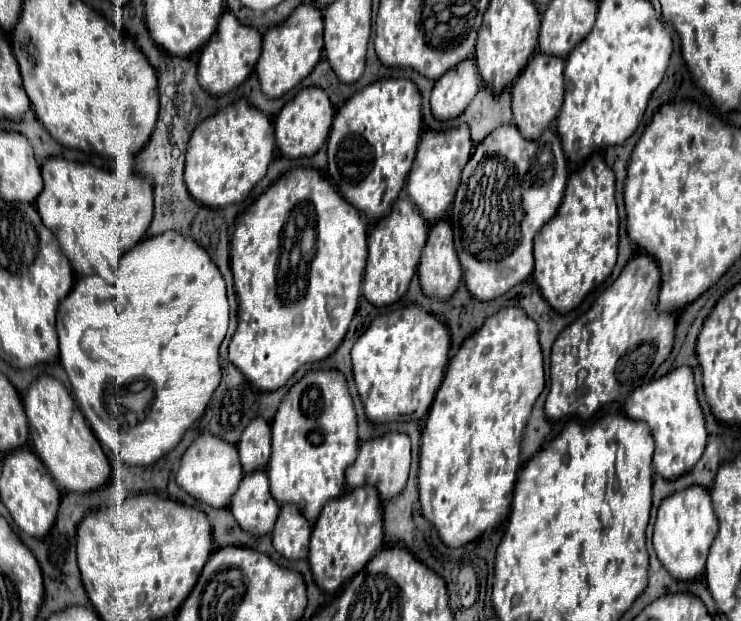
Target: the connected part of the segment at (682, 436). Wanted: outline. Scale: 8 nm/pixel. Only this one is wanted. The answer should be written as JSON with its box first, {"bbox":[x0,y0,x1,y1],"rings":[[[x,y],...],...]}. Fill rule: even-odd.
{"bbox":[625,365,707,479],"rings":[[[681,365],[657,381],[645,383],[637,387],[627,397],[625,403],[627,417],[635,421],[645,421],[655,439],[655,455],[653,455],[653,471],[665,479],[675,479],[695,467],[701,459],[707,443],[705,415],[697,401],[697,391],[693,383],[693,371],[687,365]]]}

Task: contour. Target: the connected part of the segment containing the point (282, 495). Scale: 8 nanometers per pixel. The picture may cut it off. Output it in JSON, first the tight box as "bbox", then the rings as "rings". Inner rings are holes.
{"bbox":[267,369,357,523],"rings":[[[337,369],[307,371],[283,397],[275,419],[271,421],[271,459],[267,463],[271,495],[279,505],[291,503],[299,507],[307,521],[315,523],[321,507],[345,491],[345,469],[355,461],[357,447],[357,415],[343,373]]]}

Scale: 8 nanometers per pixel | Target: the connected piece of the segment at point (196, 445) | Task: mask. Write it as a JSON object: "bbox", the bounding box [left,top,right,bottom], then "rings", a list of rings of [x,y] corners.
{"bbox":[175,433,243,507],"rings":[[[201,433],[183,453],[175,479],[177,485],[183,487],[195,499],[211,507],[229,507],[229,501],[239,487],[241,477],[243,477],[243,469],[237,459],[237,447],[225,443],[225,439],[217,439],[217,435]]]}

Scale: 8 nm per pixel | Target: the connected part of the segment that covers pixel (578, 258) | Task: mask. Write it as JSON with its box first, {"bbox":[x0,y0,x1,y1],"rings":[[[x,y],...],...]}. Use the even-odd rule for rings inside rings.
{"bbox":[533,153,619,313],"rings":[[[599,153],[591,155],[587,163],[571,173],[565,197],[561,201],[561,207],[557,215],[539,231],[535,239],[535,271],[533,277],[539,285],[541,295],[545,301],[559,313],[567,313],[573,307],[577,307],[583,297],[601,285],[613,271],[615,261],[617,261],[617,243],[619,243],[619,215],[617,215],[617,205],[615,205],[615,173],[613,169],[603,161]]]}

